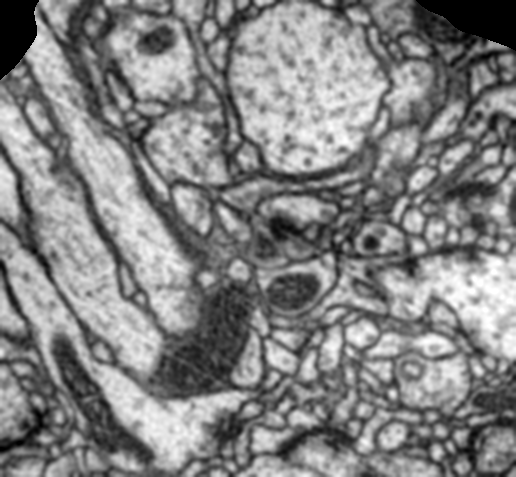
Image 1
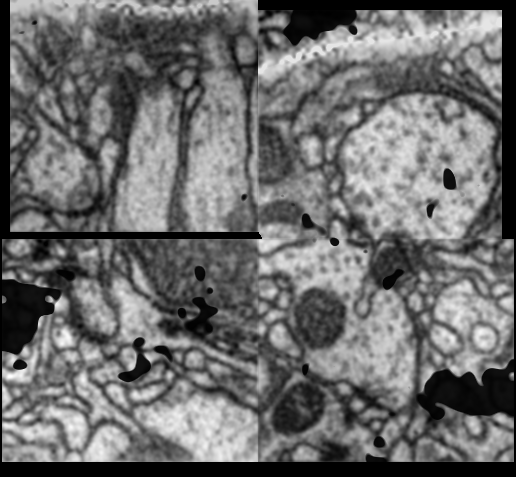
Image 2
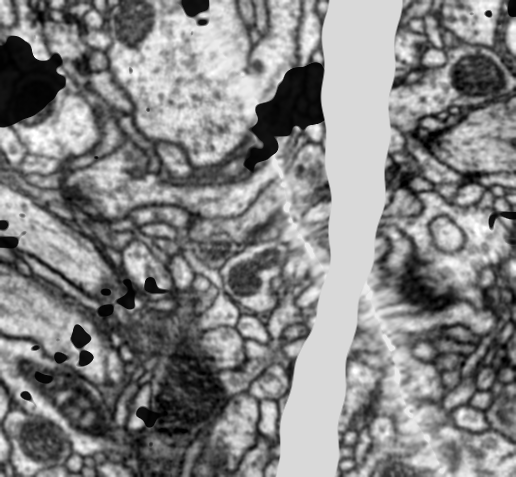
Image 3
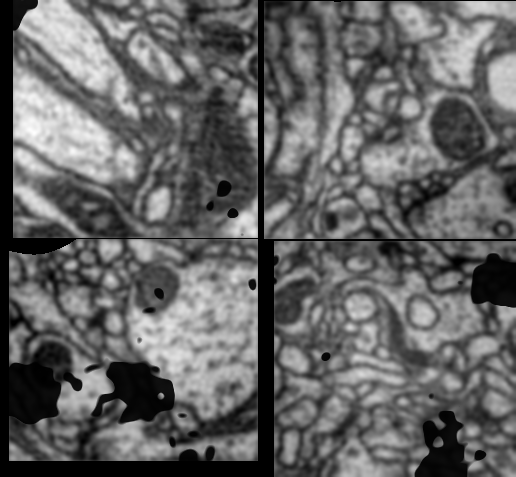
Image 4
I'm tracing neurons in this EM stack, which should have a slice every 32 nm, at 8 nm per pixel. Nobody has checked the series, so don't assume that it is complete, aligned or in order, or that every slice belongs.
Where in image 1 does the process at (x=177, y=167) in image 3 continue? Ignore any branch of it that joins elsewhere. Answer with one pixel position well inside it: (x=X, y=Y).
(x=247, y=157)

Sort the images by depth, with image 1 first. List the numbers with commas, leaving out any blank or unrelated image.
1, 2, 4, 3

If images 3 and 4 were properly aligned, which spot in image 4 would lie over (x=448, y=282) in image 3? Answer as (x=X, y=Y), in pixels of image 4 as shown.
(x=417, y=351)

